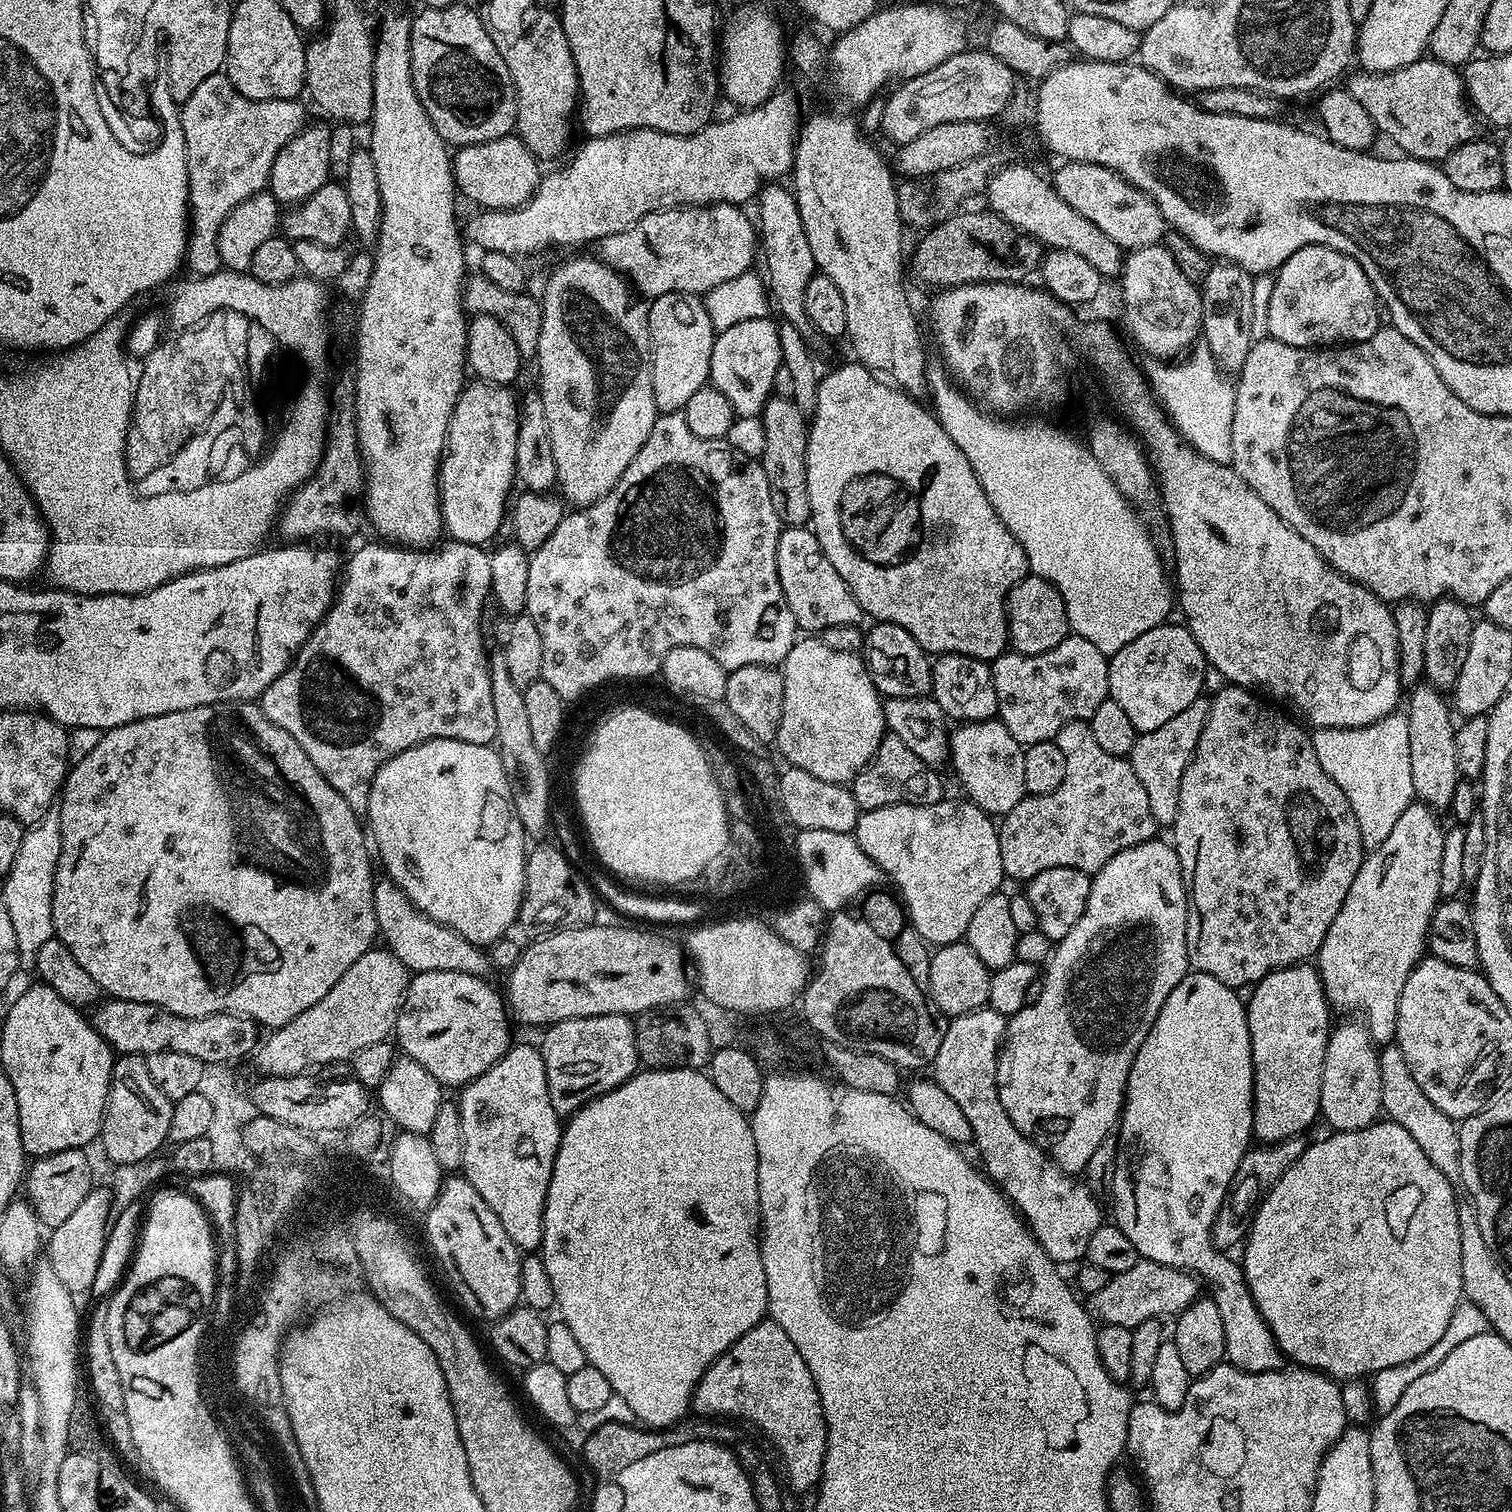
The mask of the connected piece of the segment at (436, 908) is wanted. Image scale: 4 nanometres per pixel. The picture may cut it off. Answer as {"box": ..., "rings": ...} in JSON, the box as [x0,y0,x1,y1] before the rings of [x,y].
{"box":[366,740,526,946],"rings":[[[427,740],[394,758],[390,758],[374,774],[370,794],[368,795],[368,811],[366,824],[370,829],[374,848],[380,851],[380,860],[384,863],[387,879],[392,880],[408,895],[408,901],[419,912],[425,912],[434,922],[454,929],[462,938],[471,944],[491,946],[497,940],[509,934],[510,929],[517,923],[520,915],[520,903],[524,897],[524,862],[526,859],[526,833],[518,814],[514,810],[514,798],[510,794],[510,782],[506,782],[506,770],[502,770],[500,753],[495,747],[486,744],[471,744],[457,740]]]}

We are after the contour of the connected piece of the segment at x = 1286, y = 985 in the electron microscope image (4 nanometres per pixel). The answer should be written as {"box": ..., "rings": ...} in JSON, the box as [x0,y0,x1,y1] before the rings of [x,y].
{"box":[1246,962,1330,1145],"rings":[[[1308,962],[1292,964],[1289,968],[1279,968],[1266,974],[1266,978],[1259,980],[1251,992],[1252,997],[1246,1000],[1246,1011],[1252,1043],[1252,1135],[1257,1141],[1260,1139],[1261,1145],[1266,1145],[1307,1133],[1307,1128],[1321,1115],[1320,1075],[1330,1033],[1330,1005],[1319,971]]]}

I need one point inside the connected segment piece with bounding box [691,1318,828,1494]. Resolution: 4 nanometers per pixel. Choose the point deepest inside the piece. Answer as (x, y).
(762, 1379)

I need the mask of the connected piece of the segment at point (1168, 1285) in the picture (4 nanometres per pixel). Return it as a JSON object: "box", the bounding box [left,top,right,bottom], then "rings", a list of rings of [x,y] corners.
{"box":[1086,1258,1202,1329],"rings":[[[1141,1258],[1134,1266],[1130,1266],[1130,1270],[1122,1270],[1115,1274],[1109,1275],[1106,1287],[1098,1294],[1087,1297],[1086,1307],[1089,1316],[1093,1321],[1100,1324],[1113,1324],[1114,1326],[1126,1326],[1133,1329],[1142,1322],[1153,1318],[1175,1318],[1184,1312],[1198,1297],[1201,1295],[1200,1288],[1202,1284],[1197,1277],[1191,1272],[1182,1268],[1171,1268],[1170,1266],[1162,1266],[1158,1262],[1150,1262]]]}

